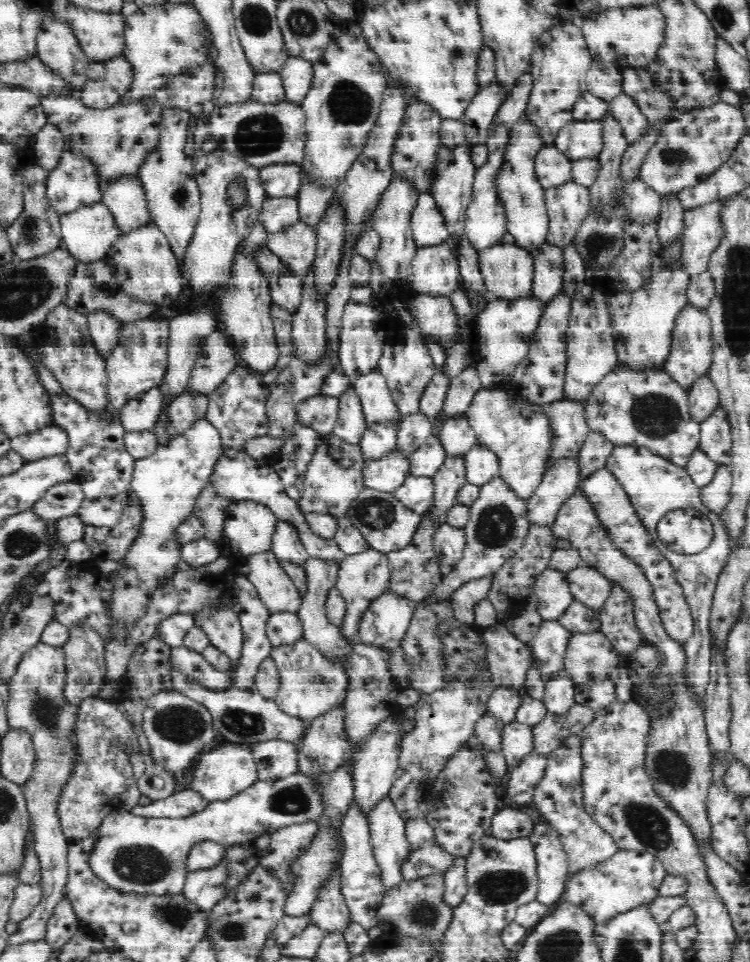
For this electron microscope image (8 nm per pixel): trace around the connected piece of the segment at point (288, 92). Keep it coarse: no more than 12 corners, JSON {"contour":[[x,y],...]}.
{"contour":[[290,58],[279,74],[286,99],[302,103],[313,64]]}

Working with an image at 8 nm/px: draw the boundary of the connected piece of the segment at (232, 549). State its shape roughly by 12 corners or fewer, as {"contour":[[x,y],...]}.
{"contour":[[237,501],[228,510],[231,557],[271,551],[278,519],[264,505]]}

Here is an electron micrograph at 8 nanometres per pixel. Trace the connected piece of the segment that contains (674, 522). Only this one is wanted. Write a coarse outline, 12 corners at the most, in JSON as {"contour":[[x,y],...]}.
{"contour":[[614,448],[605,469],[675,569],[694,619],[688,681],[714,664],[709,616],[734,552],[685,470]]}

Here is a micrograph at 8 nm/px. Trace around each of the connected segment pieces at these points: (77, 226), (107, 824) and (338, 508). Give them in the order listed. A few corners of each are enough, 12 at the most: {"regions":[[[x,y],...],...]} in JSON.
{"regions":[[[102,202],[62,216],[63,245],[81,263],[121,236]],[[302,773],[186,818],[104,818],[89,867],[122,899],[181,894],[191,848],[316,821]],[[331,434],[306,468],[300,510],[338,518],[364,486],[360,446]]]}

